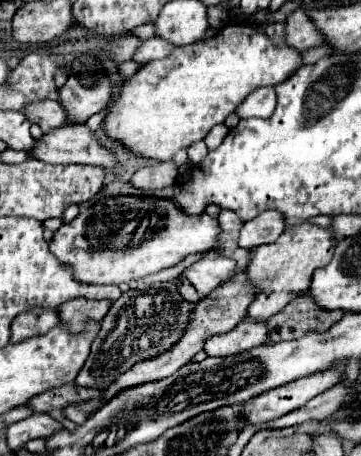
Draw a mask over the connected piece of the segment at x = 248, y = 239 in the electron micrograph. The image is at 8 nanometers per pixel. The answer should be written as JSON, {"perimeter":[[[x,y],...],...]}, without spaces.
{"perimeter":[[[277,210],[261,212],[257,218],[249,220],[239,234],[237,246],[245,250],[255,250],[261,244],[269,244],[285,230],[285,220]]]}

